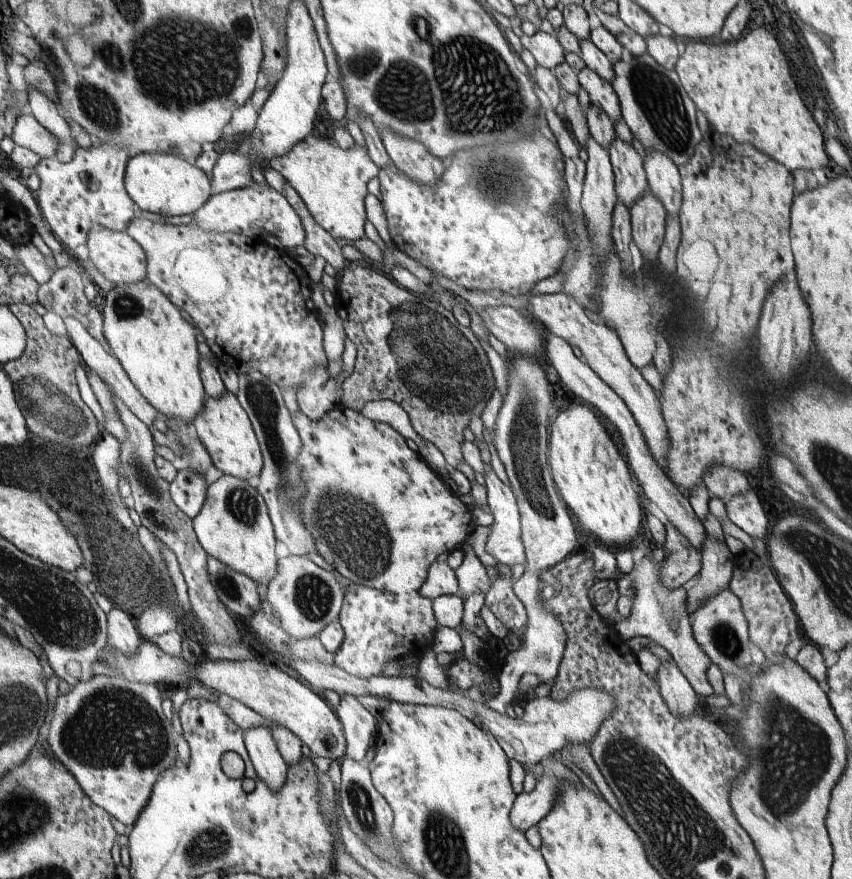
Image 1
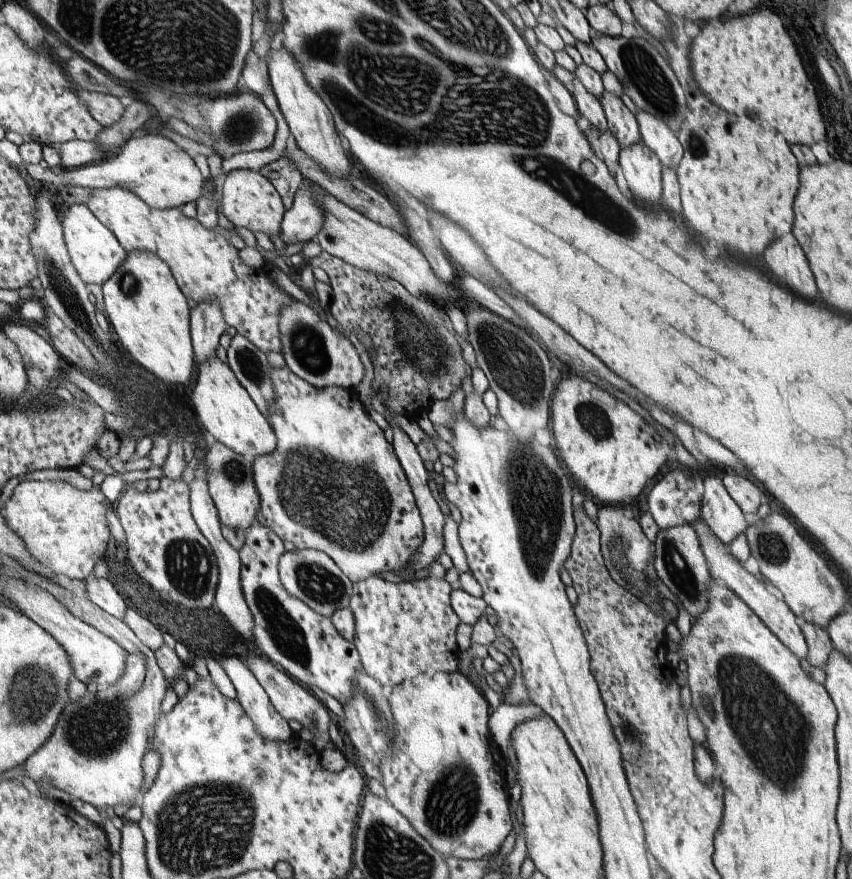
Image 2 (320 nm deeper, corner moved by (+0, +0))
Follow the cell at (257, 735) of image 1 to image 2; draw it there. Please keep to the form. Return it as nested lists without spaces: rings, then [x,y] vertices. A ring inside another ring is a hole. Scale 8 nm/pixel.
[[[224,657],[219,662],[237,692],[237,699],[253,722],[257,733],[267,741],[288,741],[292,735],[288,721],[274,708],[262,685],[238,657]]]

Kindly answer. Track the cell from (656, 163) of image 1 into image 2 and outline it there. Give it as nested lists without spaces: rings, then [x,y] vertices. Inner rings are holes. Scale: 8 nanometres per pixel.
[[[638,109],[635,114],[642,142],[653,150],[664,167],[676,170],[683,157],[683,146],[674,132],[659,116]]]

